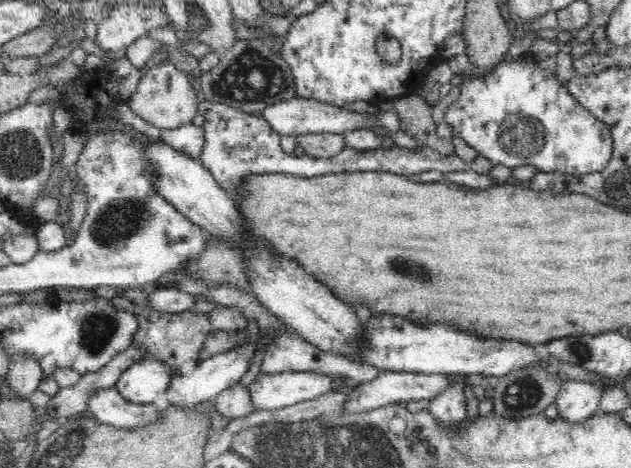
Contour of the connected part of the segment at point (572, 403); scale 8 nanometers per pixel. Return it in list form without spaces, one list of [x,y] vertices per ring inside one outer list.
[[[576,377],[563,381],[555,403],[562,420],[568,424],[580,424],[599,413],[601,398],[602,391]]]

